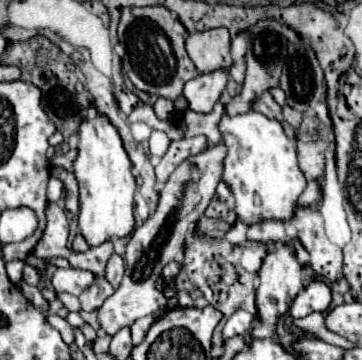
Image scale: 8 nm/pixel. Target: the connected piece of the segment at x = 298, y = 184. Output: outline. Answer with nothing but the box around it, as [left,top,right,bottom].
[220,111,306,225]

